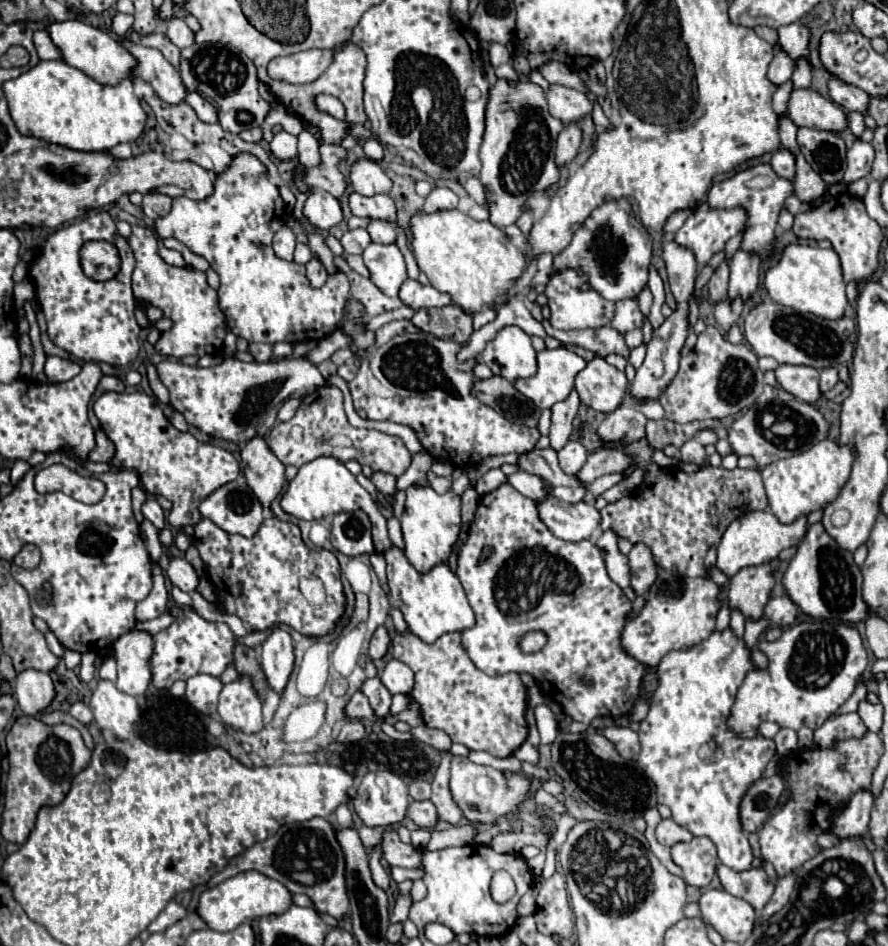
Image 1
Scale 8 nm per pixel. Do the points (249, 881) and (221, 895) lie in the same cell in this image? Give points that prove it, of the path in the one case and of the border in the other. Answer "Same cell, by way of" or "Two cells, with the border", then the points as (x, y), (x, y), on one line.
Same cell, by way of (235, 891)

